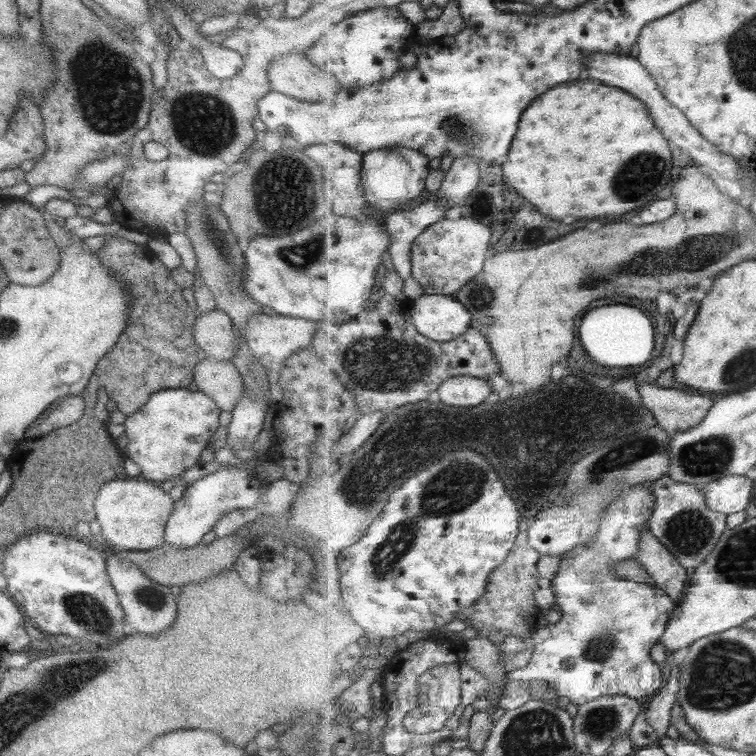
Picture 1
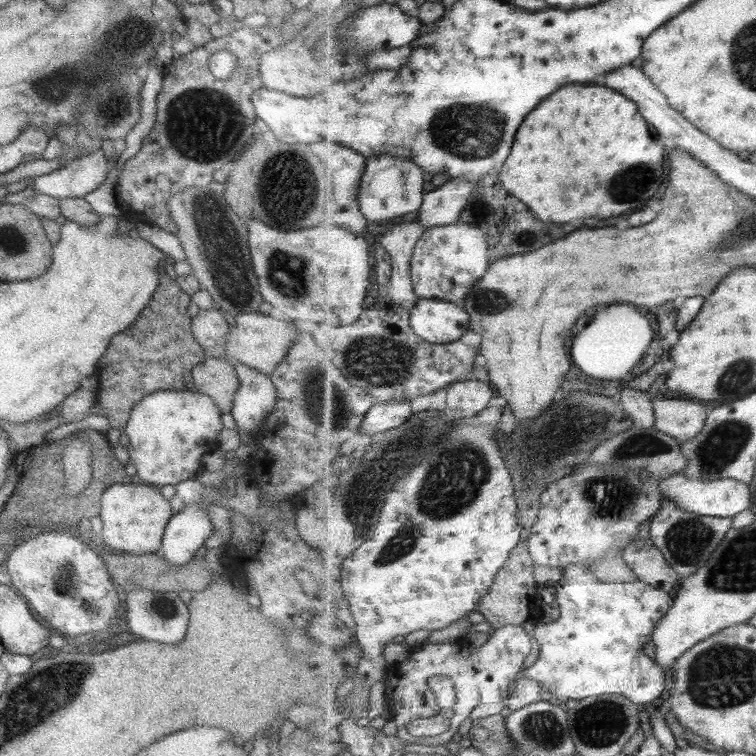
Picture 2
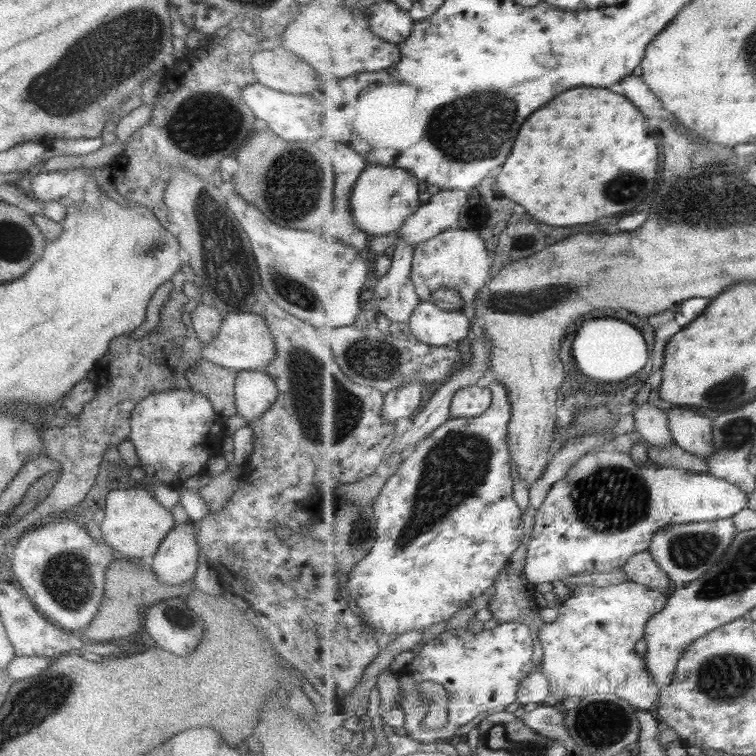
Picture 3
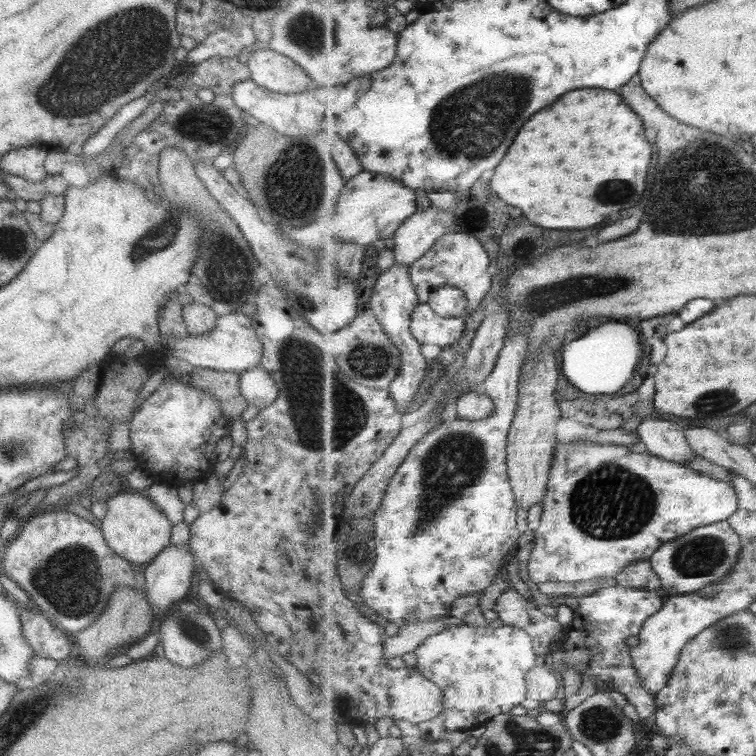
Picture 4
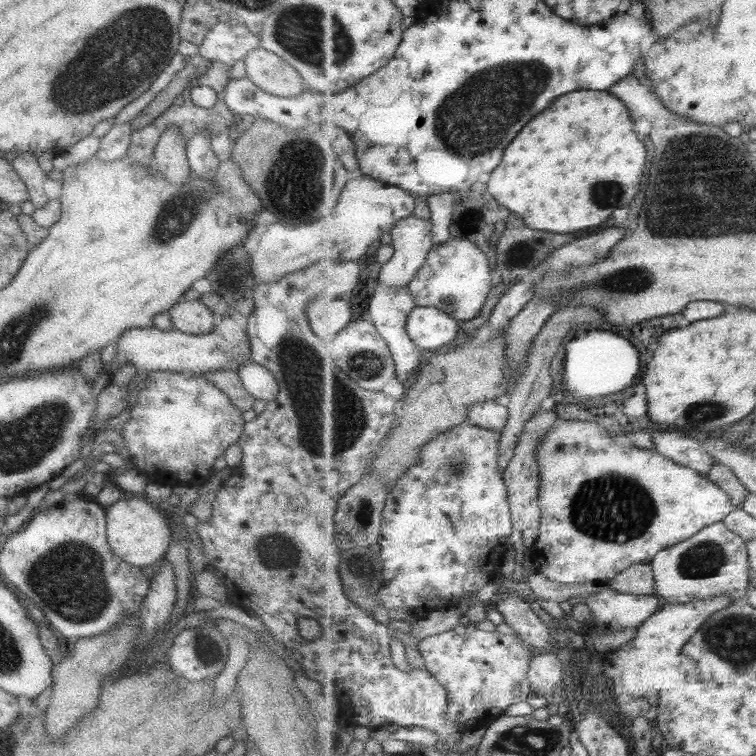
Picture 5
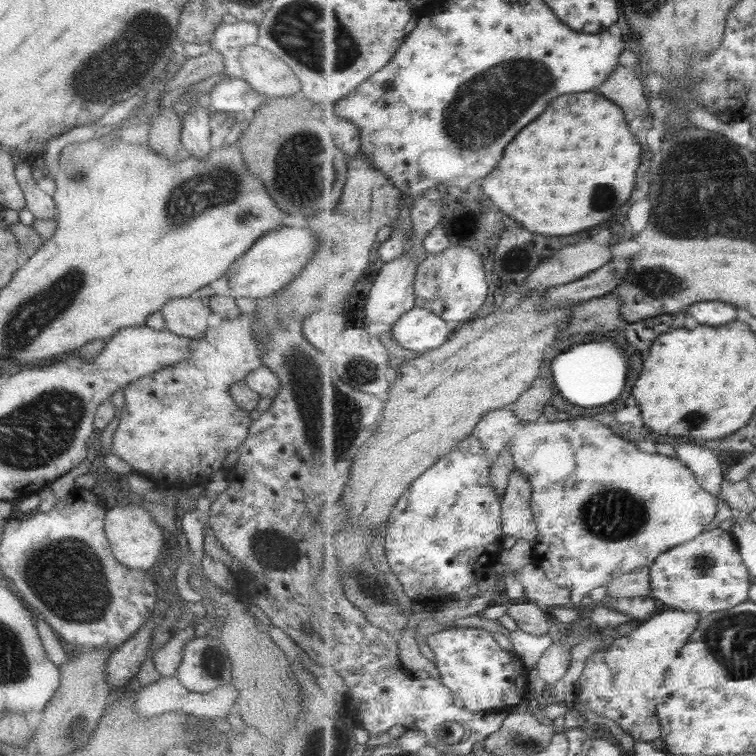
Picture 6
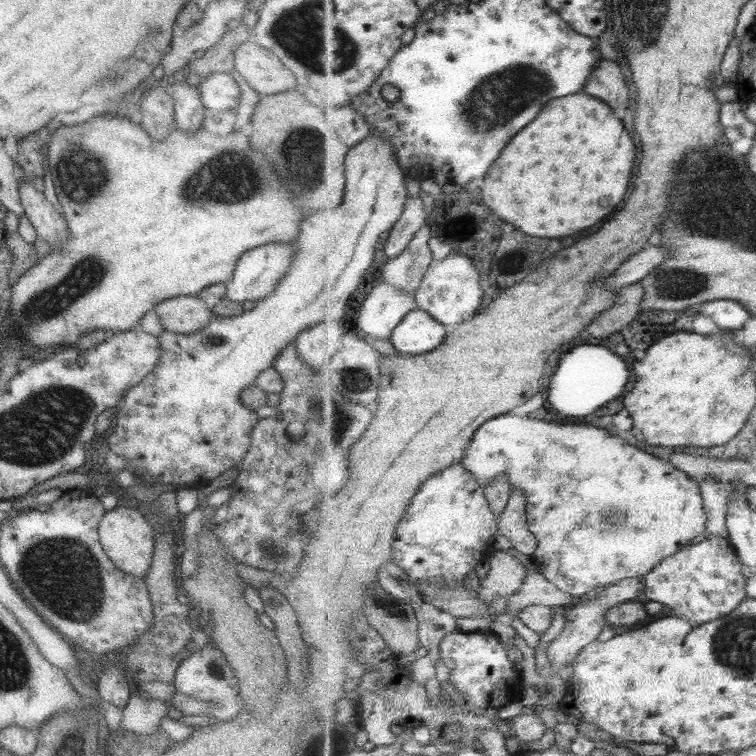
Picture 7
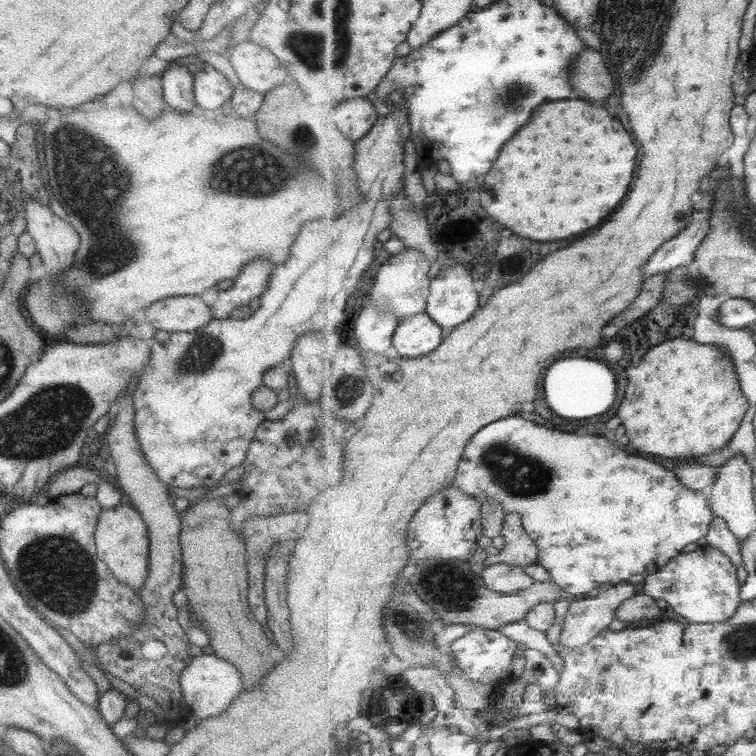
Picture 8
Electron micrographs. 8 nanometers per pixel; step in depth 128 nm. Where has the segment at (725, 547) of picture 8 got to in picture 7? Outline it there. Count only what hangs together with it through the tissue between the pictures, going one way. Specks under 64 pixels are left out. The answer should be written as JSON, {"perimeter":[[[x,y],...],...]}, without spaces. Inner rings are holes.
{"perimeter":[[[705,479],[700,484],[708,514],[706,537],[720,536],[730,540],[727,528],[729,486],[715,479]]]}

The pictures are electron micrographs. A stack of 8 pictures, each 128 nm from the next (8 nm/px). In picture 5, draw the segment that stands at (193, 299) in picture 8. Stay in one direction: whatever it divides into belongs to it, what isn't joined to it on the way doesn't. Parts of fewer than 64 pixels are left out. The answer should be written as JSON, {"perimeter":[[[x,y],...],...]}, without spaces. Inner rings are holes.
{"perimeter":[[[199,300],[175,303],[168,309],[173,328],[189,334],[208,333],[214,326],[212,312]]]}

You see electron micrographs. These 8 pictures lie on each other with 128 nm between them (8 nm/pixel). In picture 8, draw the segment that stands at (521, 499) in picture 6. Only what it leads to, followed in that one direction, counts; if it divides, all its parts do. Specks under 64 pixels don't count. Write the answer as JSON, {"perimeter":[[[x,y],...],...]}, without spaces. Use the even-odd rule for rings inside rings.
{"perimeter":[[[509,513],[503,525],[505,545],[496,555],[489,555],[484,562],[486,568],[497,563],[511,563],[525,568],[527,565],[537,564],[540,548],[529,536],[519,513]]]}

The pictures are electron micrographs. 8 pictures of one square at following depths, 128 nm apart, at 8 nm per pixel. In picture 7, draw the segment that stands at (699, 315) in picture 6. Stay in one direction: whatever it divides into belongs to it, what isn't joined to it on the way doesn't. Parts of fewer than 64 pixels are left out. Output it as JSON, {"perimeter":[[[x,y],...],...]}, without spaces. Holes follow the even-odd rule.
{"perimeter":[[[714,300],[705,303],[698,313],[708,316],[720,328],[741,330],[745,321],[751,317],[750,312],[740,302],[734,300]]]}

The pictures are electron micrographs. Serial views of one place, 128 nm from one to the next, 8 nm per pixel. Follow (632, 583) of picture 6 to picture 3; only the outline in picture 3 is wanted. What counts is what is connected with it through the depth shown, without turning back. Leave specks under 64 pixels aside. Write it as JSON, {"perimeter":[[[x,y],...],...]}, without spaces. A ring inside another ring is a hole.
{"perimeter":[[[648,549],[634,554],[622,569],[629,575],[631,581],[669,594],[669,588],[673,584],[671,577],[656,563]]]}

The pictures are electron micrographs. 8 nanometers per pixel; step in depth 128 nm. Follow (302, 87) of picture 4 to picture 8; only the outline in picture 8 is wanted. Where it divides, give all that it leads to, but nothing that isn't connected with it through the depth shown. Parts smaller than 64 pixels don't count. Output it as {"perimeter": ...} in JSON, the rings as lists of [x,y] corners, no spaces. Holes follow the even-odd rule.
{"perimeter":[[[249,40],[235,45],[227,57],[238,82],[255,92],[263,94],[288,78],[274,54]]]}

